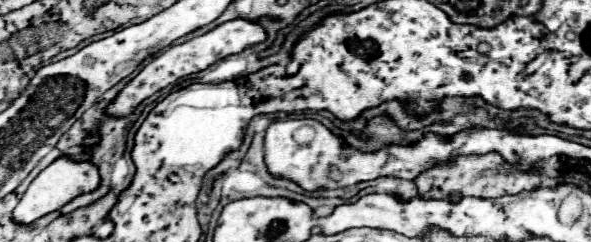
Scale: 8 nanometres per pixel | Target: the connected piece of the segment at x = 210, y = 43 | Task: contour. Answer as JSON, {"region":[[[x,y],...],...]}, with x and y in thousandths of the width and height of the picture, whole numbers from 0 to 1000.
{"region":[[[398,79],[398,87],[384,87],[371,112],[364,112],[360,128],[340,145],[340,153],[330,153],[323,169],[313,169],[306,186],[289,186],[286,202],[266,219],[245,277],[242,293],[215,343],[215,360],[201,384],[201,409],[195,409],[195,442],[188,442],[188,475],[215,475],[222,467],[242,409],[249,409],[252,393],[266,384],[269,368],[283,360],[286,343],[296,343],[299,326],[313,318],[313,310],[323,310],[323,302],[333,302],[333,293],[343,293],[350,285],[354,269],[387,236],[387,227],[398,227],[398,219],[408,219],[415,194],[421,186],[431,186],[431,178],[442,178],[448,161],[448,128],[445,112],[425,95],[425,87],[415,87],[415,79]]]}

